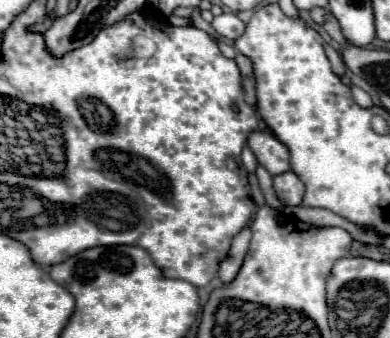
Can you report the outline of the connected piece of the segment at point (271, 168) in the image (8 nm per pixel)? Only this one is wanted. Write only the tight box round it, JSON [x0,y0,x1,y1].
[248,131,290,175]

